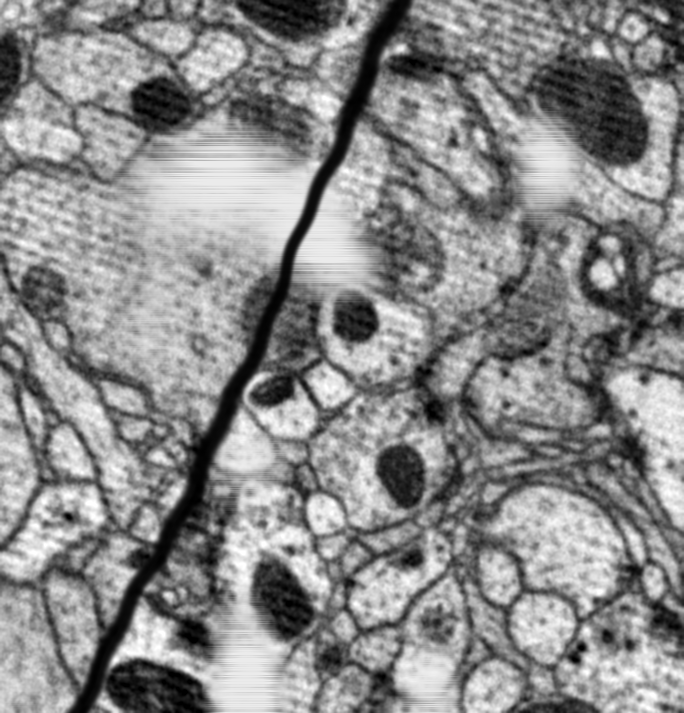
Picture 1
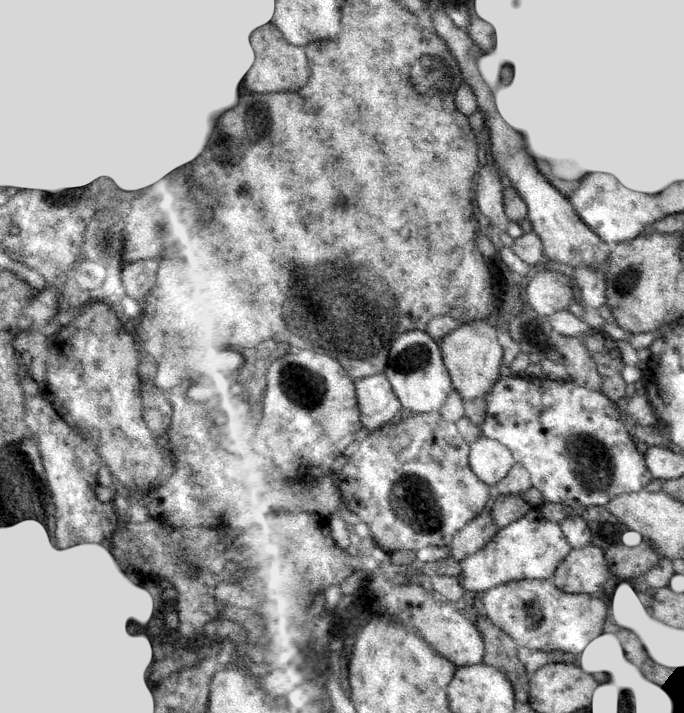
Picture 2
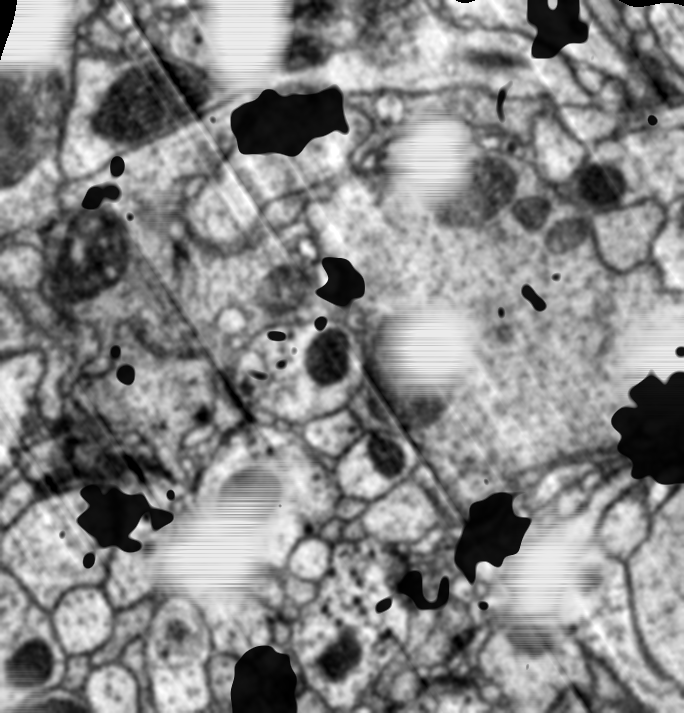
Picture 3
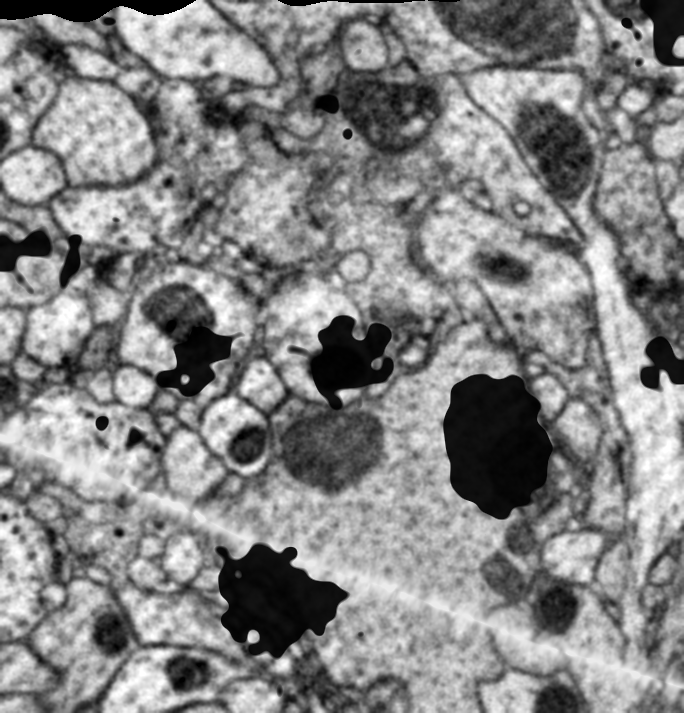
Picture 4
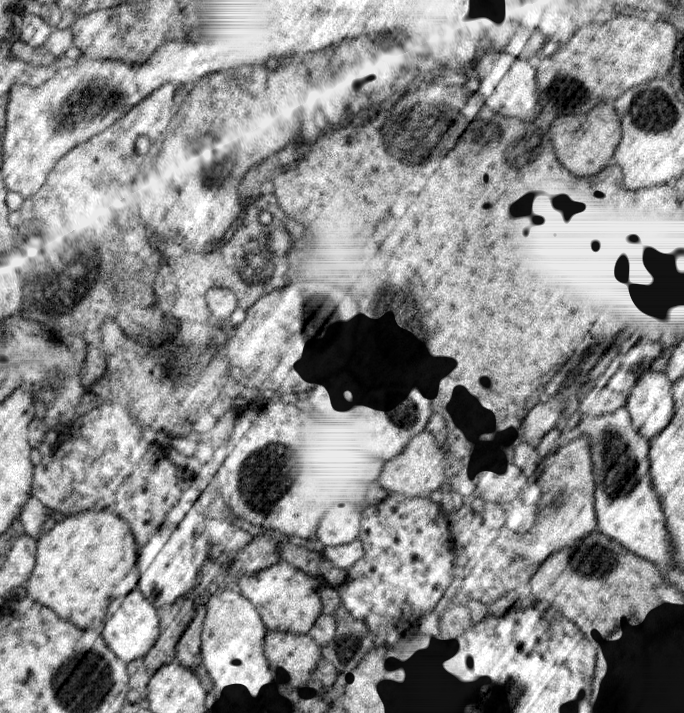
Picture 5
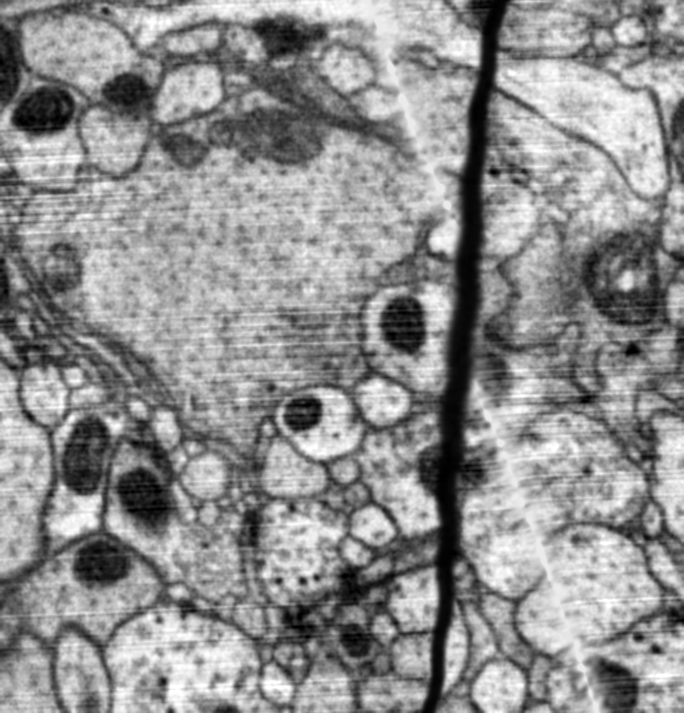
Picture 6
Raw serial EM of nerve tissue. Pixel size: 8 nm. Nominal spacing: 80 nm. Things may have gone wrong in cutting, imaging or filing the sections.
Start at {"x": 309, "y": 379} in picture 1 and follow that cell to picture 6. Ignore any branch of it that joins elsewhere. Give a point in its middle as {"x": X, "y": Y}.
{"x": 384, "y": 402}

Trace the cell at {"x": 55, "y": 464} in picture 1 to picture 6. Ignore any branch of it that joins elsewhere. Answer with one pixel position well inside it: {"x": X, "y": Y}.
{"x": 44, "y": 396}

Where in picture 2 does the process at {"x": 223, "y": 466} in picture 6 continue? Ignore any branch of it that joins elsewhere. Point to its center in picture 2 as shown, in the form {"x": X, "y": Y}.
{"x": 551, "y": 292}

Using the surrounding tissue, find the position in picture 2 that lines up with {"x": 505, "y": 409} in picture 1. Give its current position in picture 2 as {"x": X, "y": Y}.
{"x": 310, "y": 557}

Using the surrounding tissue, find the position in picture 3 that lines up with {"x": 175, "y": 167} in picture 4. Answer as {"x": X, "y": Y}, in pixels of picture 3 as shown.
{"x": 99, "y": 476}

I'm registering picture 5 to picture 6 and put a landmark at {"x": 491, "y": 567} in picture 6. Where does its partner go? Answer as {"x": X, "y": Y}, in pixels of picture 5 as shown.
{"x": 176, "y": 572}

